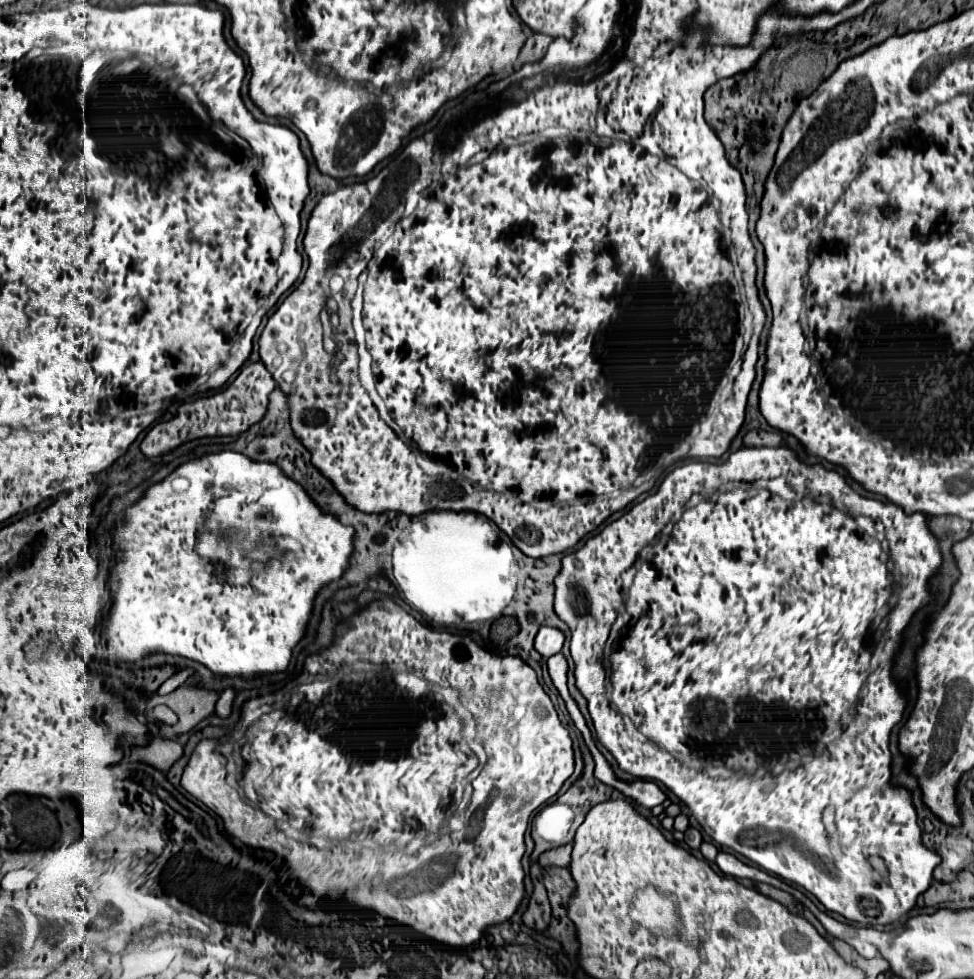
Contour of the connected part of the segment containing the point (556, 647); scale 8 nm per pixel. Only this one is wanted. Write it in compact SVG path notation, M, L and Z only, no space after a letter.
M541 627L539 633L537 633L537 637L535 637L535 649L545 659L549 659L551 655L555 655L555 653L561 651L563 641L565 641L565 637L563 637L563 633L559 629L555 629L555 627Z

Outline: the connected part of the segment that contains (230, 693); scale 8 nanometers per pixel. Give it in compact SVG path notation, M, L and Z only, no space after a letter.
M225 689L215 705L215 713L219 717L229 717L231 715L231 709L233 709L233 699L235 699L235 691L233 689Z

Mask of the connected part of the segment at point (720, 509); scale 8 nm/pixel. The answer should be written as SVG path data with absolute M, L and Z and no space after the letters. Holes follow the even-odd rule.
M781 445L781 447L741 447L739 451L731 453L729 459L725 463L721 463L721 465L707 463L707 461L689 461L685 465L679 465L675 471L671 471L663 479L663 483L659 485L655 495L645 497L641 503L633 505L623 517L619 517L617 521L609 523L601 533L589 537L587 543L575 555L567 553L563 557L563 567L559 571L559 575L555 577L555 613L571 629L571 657L575 661L577 689L583 693L583 697L589 703L589 713L591 713L591 719L593 719L593 727L595 727L597 739L615 757L615 761L619 763L619 767L625 773L631 773L635 777L643 777L643 779L649 779L649 781L659 781L665 787L669 787L691 809L691 815L699 821L699 825L703 827L703 831L711 839L715 839L719 845L727 845L735 853L741 853L749 861L755 861L755 865L759 865L763 871L781 875L783 879L801 885L803 889L813 893L829 911L839 913L839 915L843 915L849 921L857 921L857 923L865 923L865 925L887 925L887 923L897 921L901 915L909 913L915 907L917 897L923 891L927 891L927 887L931 885L933 869L941 861L941 857L937 853L929 851L923 845L923 841L921 841L921 829L917 825L917 811L913 807L913 793L909 789L905 789L905 787L897 787L897 785L891 783L891 761L893 761L893 755L891 755L891 749L889 749L889 737L891 737L893 727L903 719L903 713L905 713L905 707L907 707L907 683L905 681L889 681L887 685L880 685L877 672L872 671L877 670L877 659L875 659L877 643L874 644L875 646L871 645L871 633L875 635L877 627L887 617L887 626L884 629L883 636L884 641L891 638L901 644L902 632L913 621L915 613L919 609L923 609L925 605L929 605L929 603L939 599L939 593L929 589L929 581L937 575L941 565L943 565L943 553L939 549L939 541L937 541L935 533L929 529L927 515L923 515L923 513L907 515L899 505L895 505L891 501L877 501L877 499L863 497L857 491L853 491L853 487L847 483L847 479L843 475L839 477L837 471L825 469L819 463L817 465L803 463L797 457L797 453L791 447L787 447L787 445ZM699 481L703 481L703 489L713 487L715 493L713 491L707 493L709 497L701 499L695 507L685 509L685 503L691 499L693 493L705 493L705 491L691 489L691 485L699 485ZM727 481L736 481L736 487L744 489L717 491ZM817 495L831 495L835 501L839 501L840 509L837 509L837 507L831 509L829 503L819 503L817 499L813 499ZM847 511L851 511L855 515L867 515L867 517L871 517L875 521L877 531L883 531L887 541L889 541L889 555L881 547L881 541L877 537L869 537L869 535L865 535L865 533L861 533L857 529L855 517L851 513L847 513ZM675 515L679 517L679 521L673 523L671 533L669 535L661 533L667 527L667 523L671 523L675 519ZM647 545L651 545L649 555L647 555L645 561L641 561L639 564L639 571L637 571L633 583L627 591L627 607L625 607L625 613L623 613L627 631L621 637L619 651L613 655L613 659L617 659L617 661L611 667L611 677L613 677L611 679L611 695L607 697L606 686L608 680L605 677L605 668L603 661L601 661L601 655L603 655L603 645L605 645L605 641L609 637L609 631L611 631L611 625L613 625L613 621L617 617L617 607L619 607L619 601L621 601L621 573L625 569L629 569L637 561L639 551L643 547L647 547ZM889 557L891 557L891 561L895 565L893 567L895 583L899 583L899 597L895 599L895 605L891 607L891 613L889 613L889 599L893 595L893 577L891 577L891 571L889 571ZM827 697L829 699L839 697L839 701L823 701ZM853 707L856 708L857 721L845 729L841 739L833 741L829 747L825 747L823 753L815 755L815 737L813 737L813 733L817 729L825 731L825 729L841 727L843 713L851 711ZM615 709L623 717L617 715ZM695 737L703 737L703 743L698 744ZM698 748L706 752L704 759L712 759L712 754L715 755L713 757L715 769L719 769L719 767L721 769L730 769L733 775L712 777L712 772L706 772L703 764L697 764ZM827 807L833 809L833 815L831 815L829 821L823 815Z

